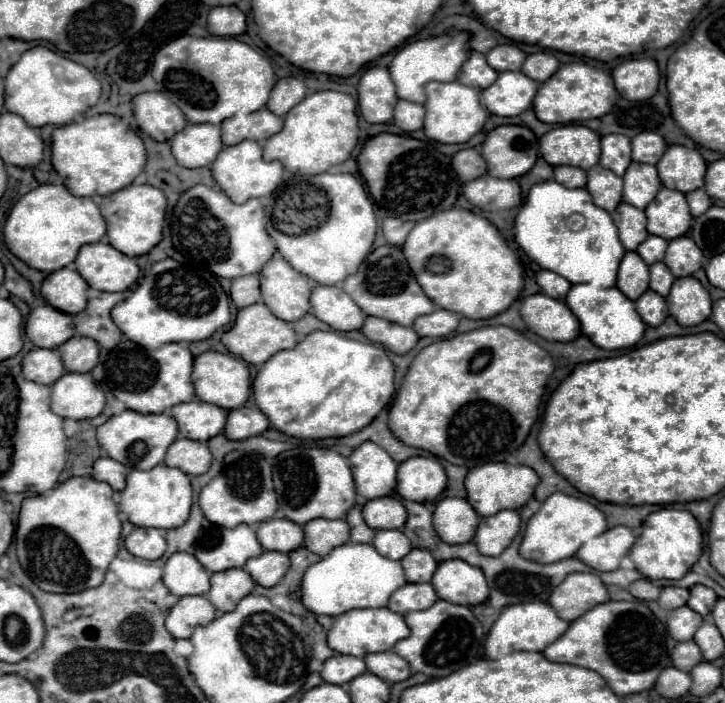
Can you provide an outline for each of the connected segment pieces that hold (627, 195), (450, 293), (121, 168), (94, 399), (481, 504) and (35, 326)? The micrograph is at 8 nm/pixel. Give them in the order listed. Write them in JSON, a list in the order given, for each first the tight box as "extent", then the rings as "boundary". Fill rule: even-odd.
[{"extent":[623,163,661,209],"boundary":[[[631,163],[623,175],[623,181],[623,201],[635,205],[637,209],[645,209],[661,189],[657,169],[645,163]]]},{"extent":[403,207,523,319],"boundary":[[[451,207],[415,223],[403,243],[403,255],[435,305],[469,319],[489,319],[503,313],[523,289],[517,251],[507,247],[495,225],[469,209]]]},{"extent":[51,115,145,197],"boundary":[[[93,115],[83,121],[73,121],[55,127],[51,135],[53,167],[63,177],[65,187],[77,197],[109,195],[133,183],[145,167],[143,139],[129,129],[129,125],[115,115]]]},{"extent":[51,373,105,419],"boundary":[[[65,373],[51,387],[51,411],[65,419],[91,419],[105,407],[105,393],[91,373]]]},{"extent":[465,463,537,517],"boundary":[[[483,463],[473,467],[465,477],[467,501],[481,517],[495,515],[501,509],[515,509],[515,511],[521,509],[533,497],[535,487],[537,487],[537,473],[525,465],[507,467],[507,463]]]},{"extent":[25,305,75,349],"boundary":[[[49,305],[35,307],[25,323],[25,333],[35,347],[57,349],[61,343],[75,335],[73,315],[65,315]]]}]

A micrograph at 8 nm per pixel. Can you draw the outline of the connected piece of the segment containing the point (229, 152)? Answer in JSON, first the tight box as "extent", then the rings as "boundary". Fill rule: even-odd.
{"extent":[213,141,283,203],"boundary":[[[241,141],[231,147],[223,147],[221,155],[217,155],[213,163],[213,179],[215,183],[233,199],[233,203],[245,203],[245,199],[265,197],[281,183],[283,167],[277,161],[263,161],[263,149],[257,141]]]}

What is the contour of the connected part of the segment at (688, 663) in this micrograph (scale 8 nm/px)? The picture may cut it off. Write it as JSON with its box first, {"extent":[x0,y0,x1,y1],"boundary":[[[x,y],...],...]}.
{"extent":[671,641,703,671],"boundary":[[[685,641],[685,643],[677,643],[673,653],[671,653],[673,665],[681,671],[691,671],[697,663],[703,661],[701,649],[697,647],[695,641]]]}

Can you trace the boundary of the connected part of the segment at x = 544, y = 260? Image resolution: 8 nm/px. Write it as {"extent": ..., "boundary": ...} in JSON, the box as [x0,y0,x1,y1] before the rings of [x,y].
{"extent":[515,181,625,287],"boundary":[[[557,181],[535,183],[529,189],[515,217],[515,241],[537,265],[555,271],[569,283],[603,279],[603,287],[615,287],[617,269],[625,255],[611,215],[593,203],[589,191],[569,189]]]}

